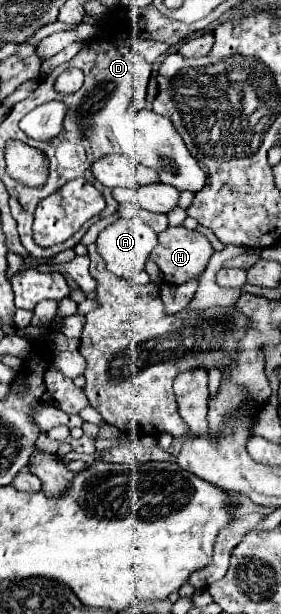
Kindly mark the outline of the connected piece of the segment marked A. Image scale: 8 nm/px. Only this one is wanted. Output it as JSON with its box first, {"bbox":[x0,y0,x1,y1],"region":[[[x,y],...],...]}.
{"bbox":[98,213,158,279],"region":[[[118,213],[118,219],[108,225],[100,235],[98,235],[98,251],[102,255],[102,259],[106,261],[106,267],[118,275],[118,277],[126,277],[126,279],[132,279],[136,273],[144,271],[144,265],[152,253],[152,249],[156,247],[158,239],[156,239],[156,233],[138,217],[132,217],[132,219],[126,219]]]}

